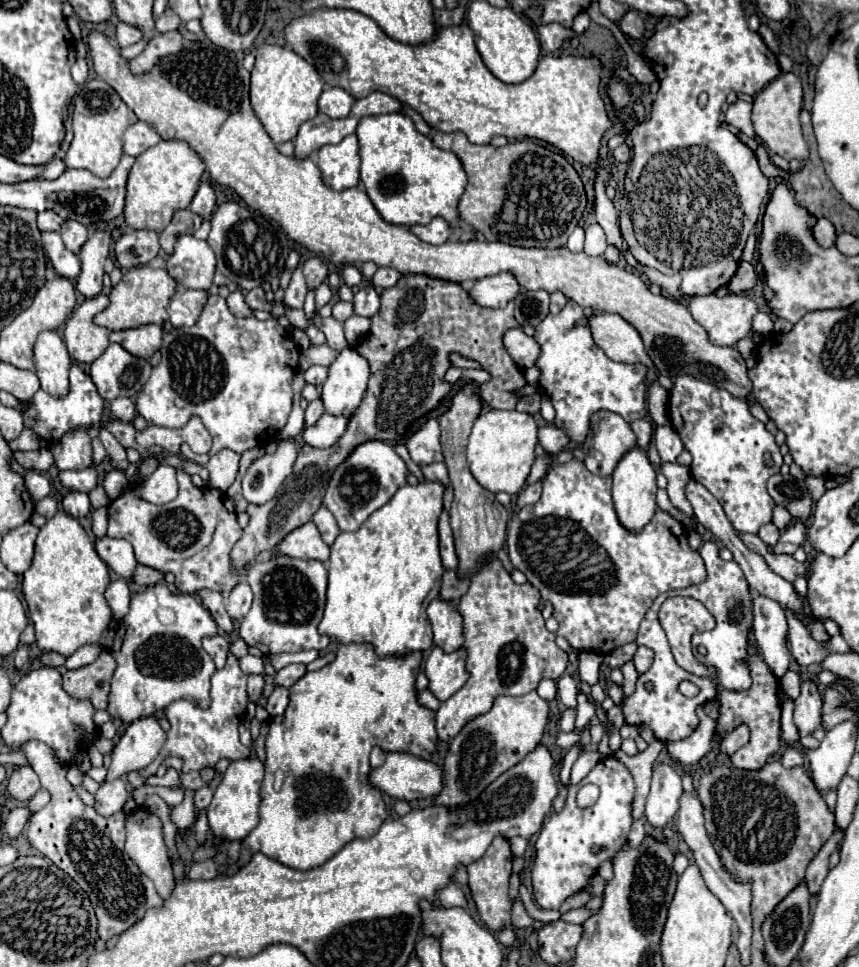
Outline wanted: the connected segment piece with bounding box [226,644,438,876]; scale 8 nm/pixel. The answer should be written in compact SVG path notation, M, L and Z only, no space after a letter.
M340 644L334 662L316 672L306 672L290 688L290 704L282 716L270 720L270 732L266 736L268 758L264 762L260 824L242 840L238 866L234 868L231 864L226 875L232 876L238 868L246 866L254 852L264 852L268 858L296 870L316 868L354 838L370 838L378 832L387 812L380 790L368 784L370 750L379 746L383 750L387 748L387 752L408 752L422 760L432 760L438 748L436 714L418 702L416 676L420 664L422 652L394 658L376 656L370 644Z

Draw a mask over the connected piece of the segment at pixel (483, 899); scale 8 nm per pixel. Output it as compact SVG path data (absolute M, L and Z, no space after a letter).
M496 836L492 844L488 846L488 852L480 858L468 864L468 888L472 894L472 900L478 908L480 920L488 926L488 930L498 932L502 928L510 928L510 910L512 910L512 900L508 896L508 880L512 874L512 850L510 842L504 836Z

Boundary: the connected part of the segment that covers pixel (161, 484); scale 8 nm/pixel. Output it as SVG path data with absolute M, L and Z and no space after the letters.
M160 464L156 472L146 480L142 488L136 490L142 498L152 504L166 504L176 498L178 484L176 484L176 468L168 464Z

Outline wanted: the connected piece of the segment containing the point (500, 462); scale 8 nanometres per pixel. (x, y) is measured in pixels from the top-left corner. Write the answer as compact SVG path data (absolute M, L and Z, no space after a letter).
M488 410L478 416L468 438L468 464L480 486L490 492L518 494L534 464L534 446L538 442L538 426L526 412Z

